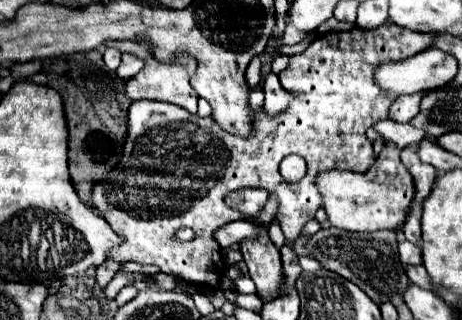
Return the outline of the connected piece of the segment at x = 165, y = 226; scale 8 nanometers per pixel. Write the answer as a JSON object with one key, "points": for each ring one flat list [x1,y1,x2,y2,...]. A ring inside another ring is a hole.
{"points":[[385,23,377,29,363,31,363,29,349,29,349,31,329,31,317,37,303,53,293,55,291,63,285,71,278,74,283,87,295,93,289,109,283,115,267,117,263,111,255,111,253,115,253,135,251,137,237,137,225,133,211,117,197,117,185,111,183,107,175,107,173,103,163,101,149,101,141,99,131,103,129,107,129,133,125,143,125,155,121,165,109,173,107,181,97,183,93,189,93,203,95,209,105,217,105,221,125,239,121,247,111,251,111,259,115,261,135,261,141,265,157,265,163,273,181,275,187,281,193,281,201,287,219,285,223,277,225,263,221,259,219,245,213,233,223,227,225,223,243,219,241,213,233,211,223,203,223,197,235,189,243,187,261,187,269,193,279,197,279,211,277,217,281,221,281,229,285,241,295,241,303,229,303,225,315,217,317,207,321,207,321,195,317,189,317,175,331,169,347,169,363,173,373,165,373,145,365,137,365,131,373,127,377,121,387,119,389,107,397,99,391,91,379,91,375,83,375,67,379,63,389,63,397,59,409,59,419,51,431,47,437,35,415,35,415,31,403,31,393,23],[289,153,301,155,307,161,307,175,297,181,289,183,279,173,279,163],[181,227,191,227,195,231,195,239,189,243,175,241,175,233]]}

